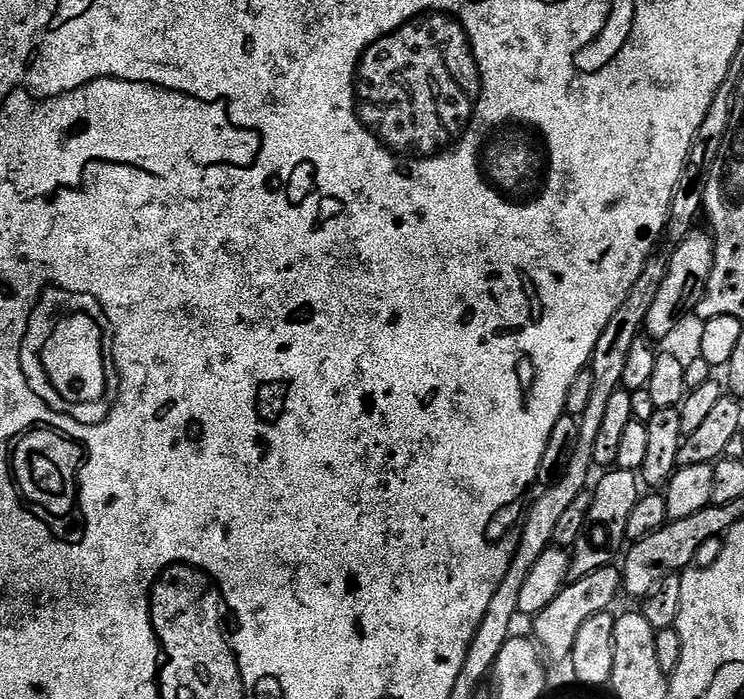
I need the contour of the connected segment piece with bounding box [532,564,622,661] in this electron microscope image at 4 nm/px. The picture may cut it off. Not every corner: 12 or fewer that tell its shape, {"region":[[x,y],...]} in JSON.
{"region":[[604,566],[565,585],[533,637],[564,661],[586,619],[607,611],[621,571]]}

